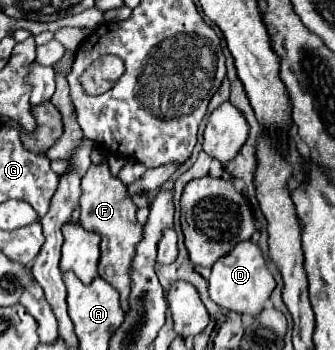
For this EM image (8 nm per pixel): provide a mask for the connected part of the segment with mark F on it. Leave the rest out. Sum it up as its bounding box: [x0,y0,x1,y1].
[81,165,143,311]

